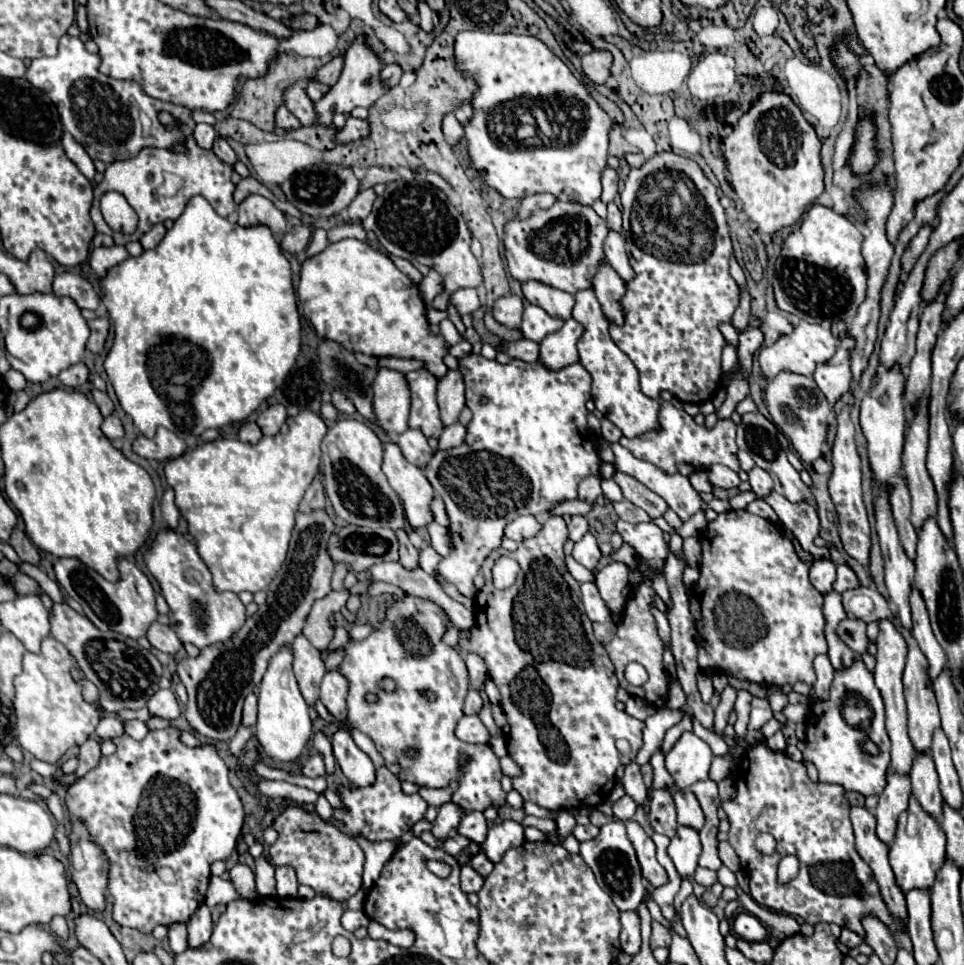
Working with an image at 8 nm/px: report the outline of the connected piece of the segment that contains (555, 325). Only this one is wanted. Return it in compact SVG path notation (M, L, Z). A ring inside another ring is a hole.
M528 305L524 309L522 325L520 325L524 339L540 343L546 335L556 333L560 327L562 327L562 321L556 321L556 317L548 317L548 313L544 313L544 309L540 309L536 305Z

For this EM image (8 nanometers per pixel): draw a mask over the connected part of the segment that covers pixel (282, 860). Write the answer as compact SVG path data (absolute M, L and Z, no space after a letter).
M286 807L276 819L274 829L280 837L270 847L270 857L276 865L292 865L298 873L298 883L310 885L316 893L326 893L340 903L360 889L364 853L356 839L336 829L336 825L324 823L316 813L308 813L300 807Z

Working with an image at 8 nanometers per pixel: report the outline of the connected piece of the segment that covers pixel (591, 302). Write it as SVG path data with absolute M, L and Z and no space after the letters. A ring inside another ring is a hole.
M586 289L584 293L576 293L576 305L572 317L584 327L584 333L578 341L578 353L582 367L592 377L592 399L596 403L596 409L610 419L626 437L636 437L642 433L652 431L650 425L660 425L658 413L660 413L660 401L650 399L640 391L638 383L638 369L632 365L626 353L622 353L616 343L612 341L608 333L608 321L600 309L600 303L596 301L596 295L592 289Z

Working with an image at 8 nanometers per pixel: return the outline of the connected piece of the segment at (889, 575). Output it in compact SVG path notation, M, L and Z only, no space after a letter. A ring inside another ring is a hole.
M876 489L874 499L876 509L876 529L880 535L880 547L884 555L886 569L886 587L890 599L898 607L898 619L906 631L912 631L912 613L910 613L910 591L914 581L914 563L904 557L904 549L900 549L900 539L896 537L896 529L892 529L892 521L888 521L888 505L884 505L884 497L880 497L880 489Z

